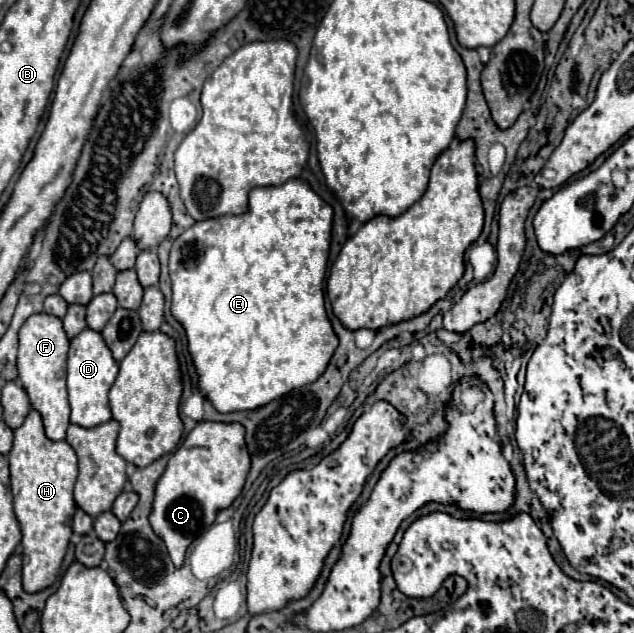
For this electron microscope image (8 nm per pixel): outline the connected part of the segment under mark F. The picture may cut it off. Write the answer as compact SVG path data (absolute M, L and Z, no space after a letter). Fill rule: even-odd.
M32 314L20 328L18 348L18 378L22 380L34 410L42 414L44 430L50 440L64 440L70 426L70 404L66 394L66 356L70 340L62 320L52 314Z

